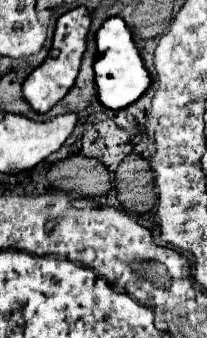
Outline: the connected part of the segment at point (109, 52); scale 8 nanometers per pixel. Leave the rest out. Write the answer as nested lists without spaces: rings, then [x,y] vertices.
[[[113,16],[103,22],[103,26],[97,32],[97,60],[95,60],[95,82],[99,100],[113,110],[125,108],[133,104],[151,84],[151,76],[145,68],[143,58],[139,56],[139,50],[133,42],[131,30],[127,28],[125,20],[121,16]]]

